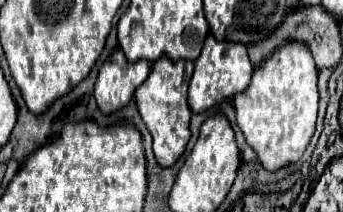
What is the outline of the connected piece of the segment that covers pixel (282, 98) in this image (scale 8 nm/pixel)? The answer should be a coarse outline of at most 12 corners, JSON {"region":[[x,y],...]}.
{"region":[[282,44],[232,102],[266,170],[300,160],[318,114],[306,44]]}

